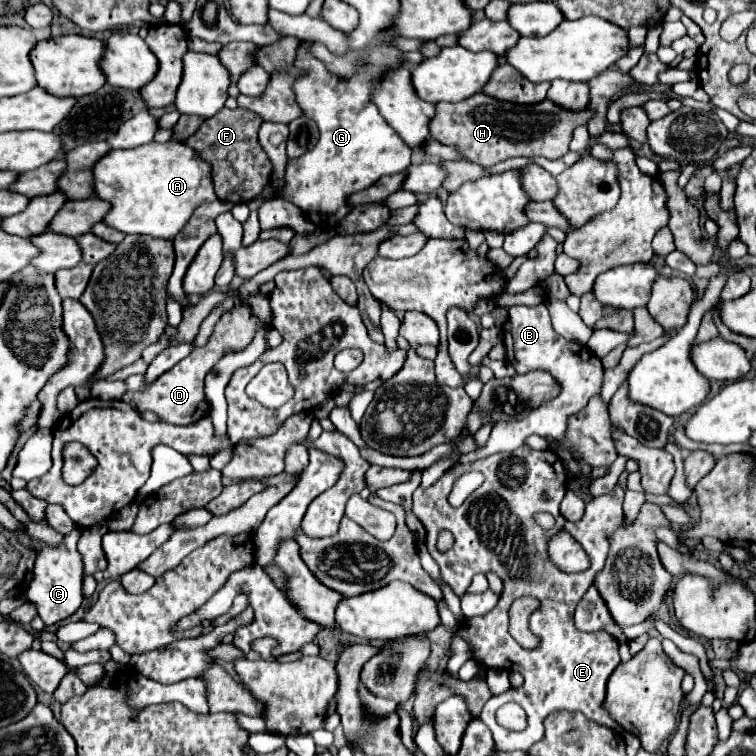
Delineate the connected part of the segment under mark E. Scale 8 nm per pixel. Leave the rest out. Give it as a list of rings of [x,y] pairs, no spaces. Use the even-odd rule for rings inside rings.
[[[522,445],[512,453],[496,453],[468,465],[456,465],[446,471],[432,487],[418,487],[414,491],[414,513],[426,529],[426,549],[440,565],[440,575],[452,589],[466,589],[476,573],[494,571],[502,577],[503,589],[496,606],[484,616],[468,617],[464,625],[470,625],[470,629],[458,627],[456,631],[456,635],[470,645],[470,653],[480,665],[488,669],[518,671],[524,675],[524,683],[520,687],[510,687],[508,691],[490,697],[480,713],[480,719],[494,735],[498,751],[528,751],[544,737],[542,721],[556,709],[582,711],[588,719],[610,729],[618,729],[614,719],[604,709],[606,681],[620,663],[618,641],[608,633],[584,633],[576,629],[574,609],[584,593],[592,587],[594,577],[600,573],[600,569],[604,569],[610,537],[624,521],[624,491],[616,487],[614,495],[592,499],[584,519],[572,523],[560,515],[560,501],[566,493],[562,473],[566,471],[556,453],[534,451],[528,445]],[[470,469],[484,473],[486,481],[472,497],[468,497],[462,507],[454,509],[448,503],[448,493],[452,489],[448,485],[452,485],[460,473]],[[538,511],[548,511],[556,517],[554,529],[544,531],[536,525],[534,513]],[[442,529],[448,529],[456,537],[454,547],[446,553],[436,549],[436,537]],[[560,529],[570,531],[572,537],[584,545],[586,553],[590,553],[592,567],[586,573],[566,575],[548,565],[544,549],[548,539]],[[520,597],[536,597],[541,603],[539,610],[529,618],[531,630],[541,639],[536,649],[520,647],[508,633],[508,611],[512,601]],[[508,701],[518,703],[528,715],[528,727],[522,733],[512,733],[496,723],[496,711]]]

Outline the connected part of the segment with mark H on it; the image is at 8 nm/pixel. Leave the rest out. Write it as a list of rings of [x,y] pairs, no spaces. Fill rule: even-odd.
[[[476,93],[458,103],[436,103],[434,109],[434,117],[428,125],[430,137],[456,147],[466,161],[482,167],[494,167],[512,157],[560,159],[568,153],[572,129],[590,119],[588,109],[582,109],[580,113],[564,113],[564,109],[556,109],[548,99],[536,105],[514,105],[494,101],[494,97],[484,93]]]

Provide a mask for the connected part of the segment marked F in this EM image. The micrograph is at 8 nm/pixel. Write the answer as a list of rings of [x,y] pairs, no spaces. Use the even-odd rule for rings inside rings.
[[[222,109],[216,117],[204,121],[200,129],[188,137],[190,145],[206,163],[212,167],[212,181],[220,201],[228,203],[248,203],[264,193],[272,177],[272,161],[258,143],[258,129],[262,119],[258,113],[248,109]]]

